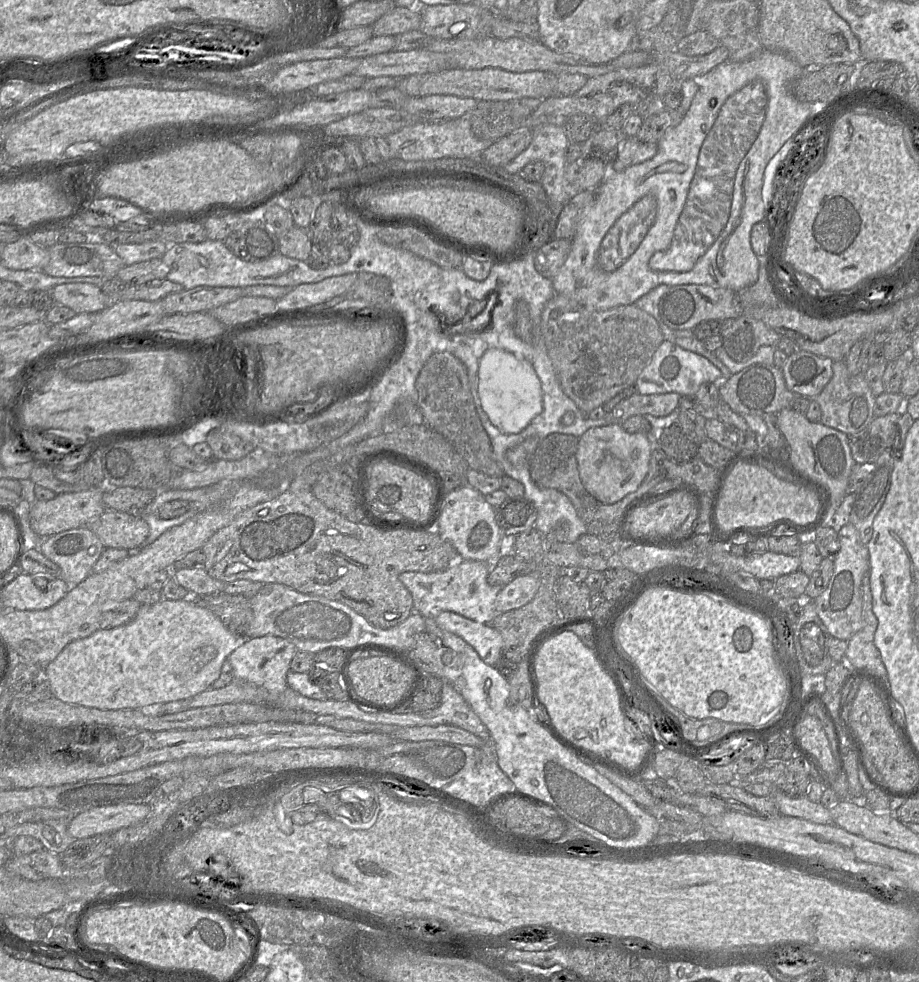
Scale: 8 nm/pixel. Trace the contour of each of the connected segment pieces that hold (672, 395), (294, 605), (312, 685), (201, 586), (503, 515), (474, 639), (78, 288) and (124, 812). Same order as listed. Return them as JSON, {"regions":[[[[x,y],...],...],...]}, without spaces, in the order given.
{"regions":[[[[675,392],[641,395],[636,393],[621,401],[613,410],[613,423],[622,424],[636,415],[664,417],[678,409],[682,396]]],[[[279,583],[264,584],[249,600],[251,621],[246,627],[247,639],[273,635],[291,642],[298,650],[311,653],[330,647],[343,649],[365,642],[412,650],[417,636],[425,631],[425,618],[415,611],[402,623],[382,629],[341,602],[304,594]]],[[[314,662],[308,672],[298,673],[289,670],[286,675],[286,682],[288,687],[305,697],[316,700],[327,700],[329,698],[321,689],[321,682],[329,671],[332,670],[329,670],[323,664]]],[[[184,568],[171,570],[170,576],[174,576],[177,583],[188,590],[192,596],[208,595],[215,592],[223,592],[226,582],[211,577],[205,568]]],[[[507,498],[501,505],[494,507],[495,519],[503,535],[518,535],[534,527],[537,519],[535,506],[525,498]]],[[[449,611],[441,612],[434,619],[440,628],[461,637],[470,646],[472,646],[482,661],[487,665],[494,666],[502,656],[502,636],[491,624],[478,623]]],[[[66,283],[51,289],[54,305],[60,304],[76,314],[101,312],[109,306],[109,297],[100,287],[89,283]]],[[[112,804],[78,814],[68,826],[68,834],[82,839],[117,831],[144,820],[150,813],[148,804]]]]}

